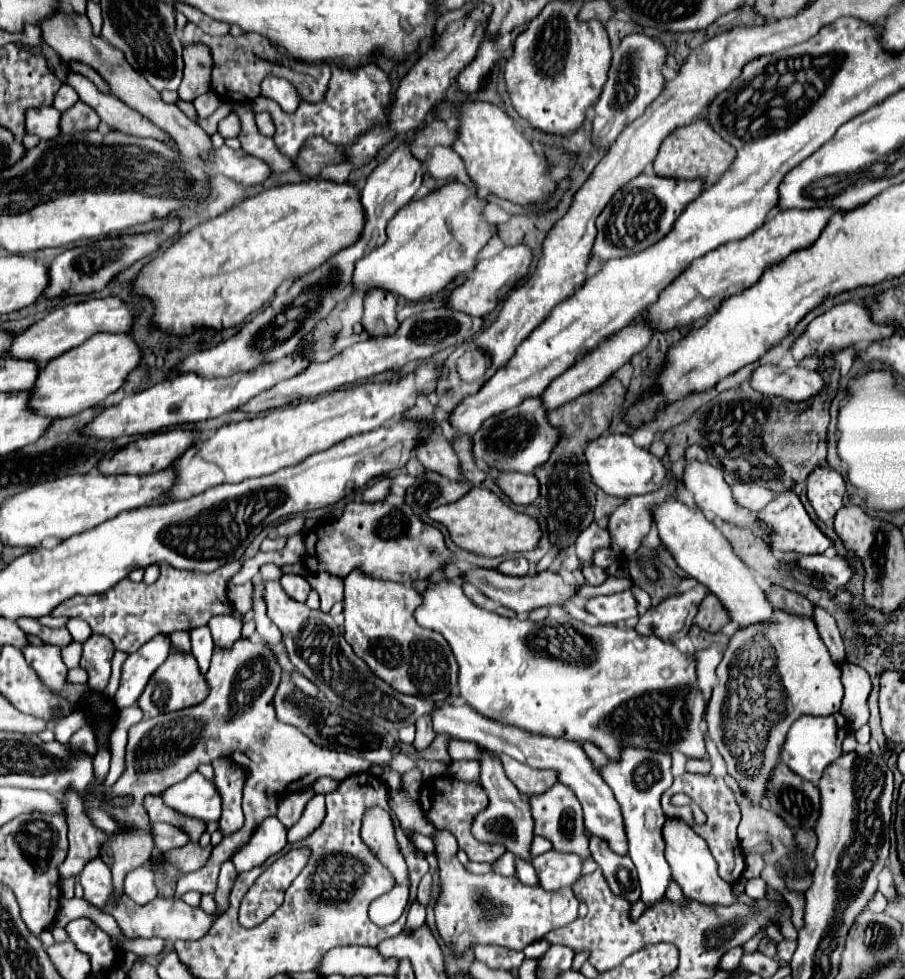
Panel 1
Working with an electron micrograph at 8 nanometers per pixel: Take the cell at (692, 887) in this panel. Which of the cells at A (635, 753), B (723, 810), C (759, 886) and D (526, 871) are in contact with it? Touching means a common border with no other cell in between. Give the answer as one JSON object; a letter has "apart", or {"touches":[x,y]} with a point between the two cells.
{"A":{"touches":[664,850]},"B":{"touches":[707,846]},"C":{"touches":[749,896]},"D":"apart"}

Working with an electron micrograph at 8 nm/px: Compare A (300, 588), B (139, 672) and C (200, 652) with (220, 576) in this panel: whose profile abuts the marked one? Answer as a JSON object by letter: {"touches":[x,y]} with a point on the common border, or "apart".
{"A":"apart","B":{"touches":[147,641]},"C":{"touches":[197,627]}}

